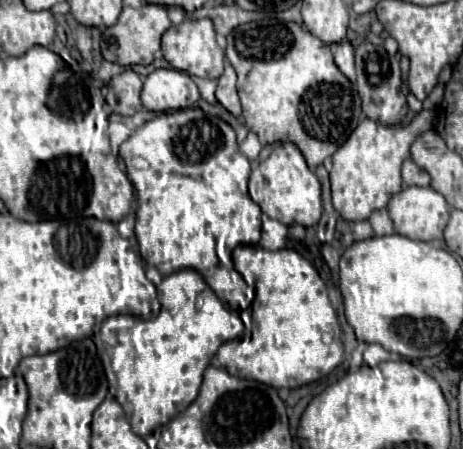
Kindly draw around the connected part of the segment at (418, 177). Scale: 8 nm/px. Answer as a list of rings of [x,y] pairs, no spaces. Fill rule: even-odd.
[[[406,158],[402,164],[402,180],[406,186],[430,186],[430,176],[410,158]]]

